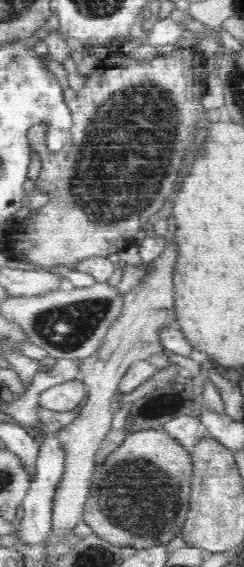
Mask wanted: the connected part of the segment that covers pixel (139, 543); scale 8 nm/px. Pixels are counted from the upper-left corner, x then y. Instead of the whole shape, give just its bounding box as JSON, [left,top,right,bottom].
[83,429,193,549]

